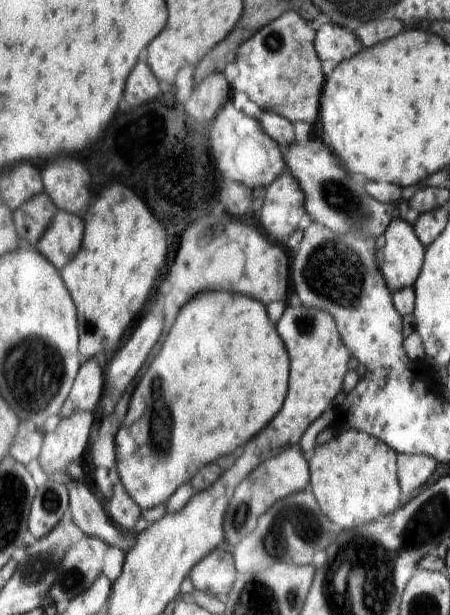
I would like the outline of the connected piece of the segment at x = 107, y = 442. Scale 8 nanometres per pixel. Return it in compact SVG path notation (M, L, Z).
M131 380L125 391L122 391L113 412L98 426L97 438L92 446L92 460L97 468L116 469L116 433L126 416L135 385L137 381Z

